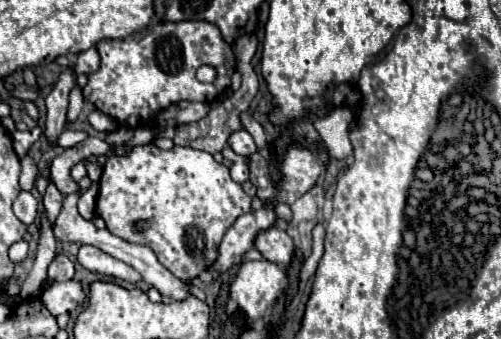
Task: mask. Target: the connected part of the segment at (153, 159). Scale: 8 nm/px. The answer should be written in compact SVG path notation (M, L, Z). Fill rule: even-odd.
M153 143L135 145L127 155L109 157L99 179L97 215L105 219L107 229L129 243L151 247L161 265L165 265L177 279L193 279L201 271L209 269L209 265L217 259L217 247L225 231L239 215L249 211L251 197L241 189L239 183L231 179L229 167L217 163L211 153L191 147L175 145L169 151L161 151ZM133 221L135 225L143 227L141 233L133 231Z

